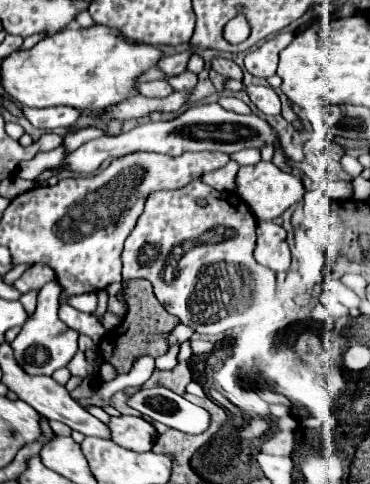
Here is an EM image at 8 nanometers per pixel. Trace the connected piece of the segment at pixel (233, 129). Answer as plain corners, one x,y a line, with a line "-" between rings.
214,102
214,104
204,104
204,106
192,106
170,122
148,122
148,124
136,126
130,132
122,132
118,136
100,136
96,140
90,140
82,144
78,150
70,152
60,164
60,170
92,174
100,168
104,160
120,158
132,152
158,152
158,154
168,154
168,156
180,156
184,152
216,150
224,154
234,154
242,148
260,150
264,146
276,148
276,144
278,144
278,134
272,130
272,126
264,118
256,114
242,116
242,114
224,110
220,104

